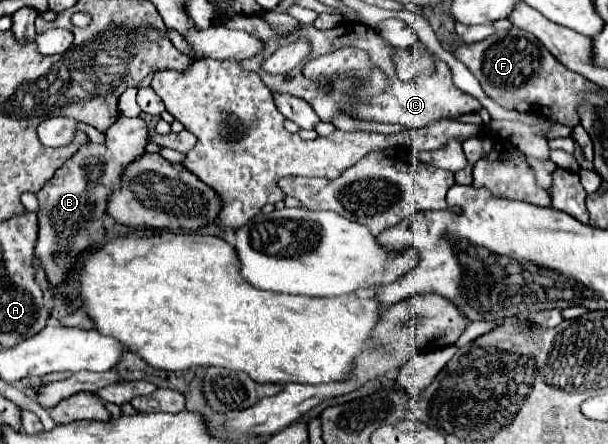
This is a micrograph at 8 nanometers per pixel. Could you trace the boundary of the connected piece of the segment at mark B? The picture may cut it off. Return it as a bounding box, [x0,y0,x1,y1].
[36,117,148,287]

